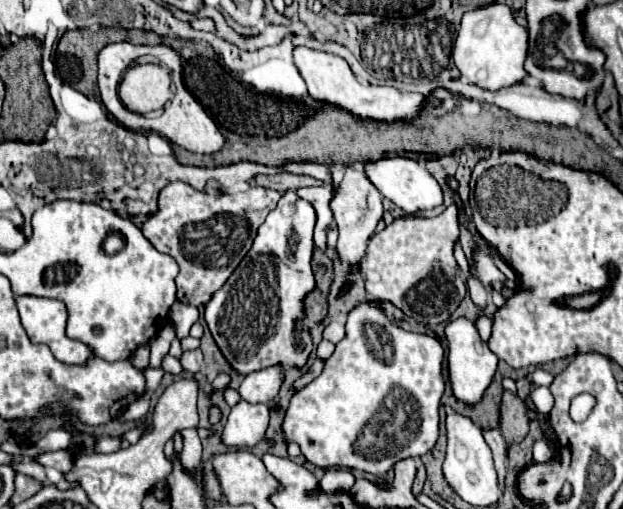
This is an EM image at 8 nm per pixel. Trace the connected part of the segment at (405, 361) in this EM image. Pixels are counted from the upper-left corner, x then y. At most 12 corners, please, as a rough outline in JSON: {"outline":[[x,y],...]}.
{"outline":[[363,299],[283,435],[383,477],[439,437],[443,345]]}

